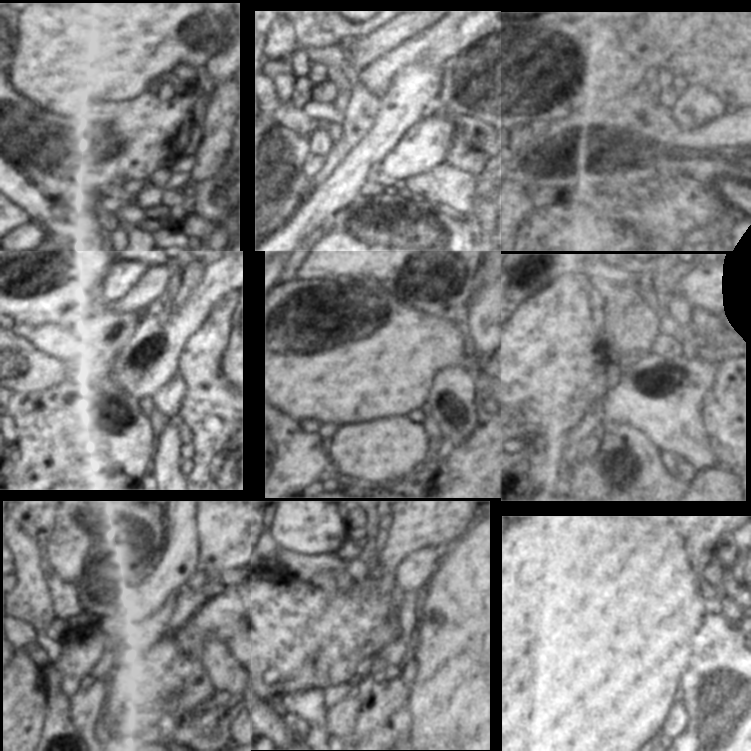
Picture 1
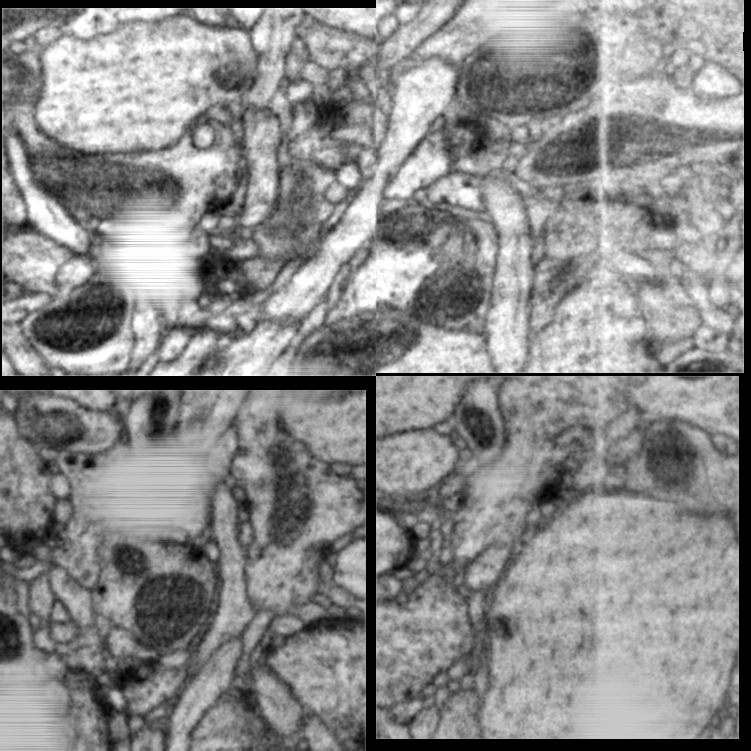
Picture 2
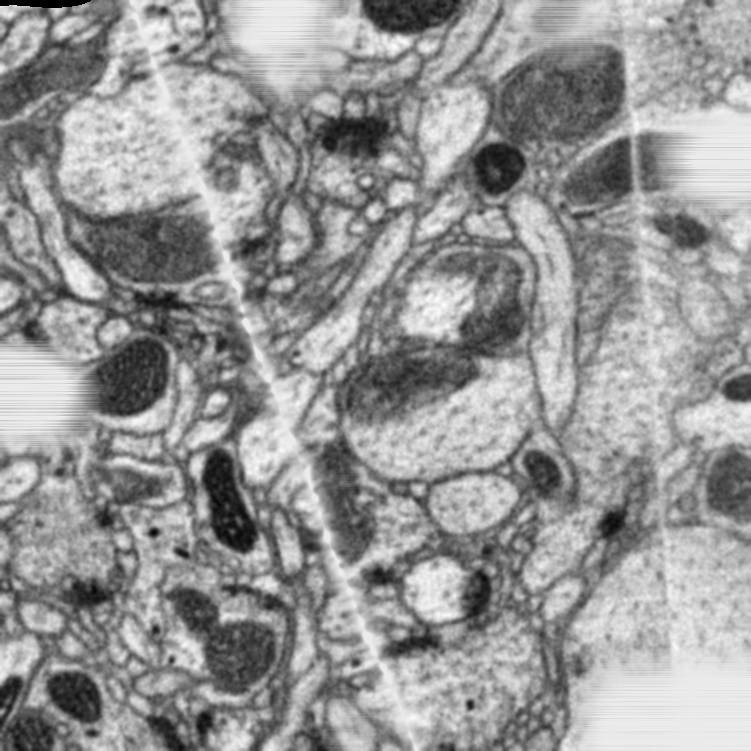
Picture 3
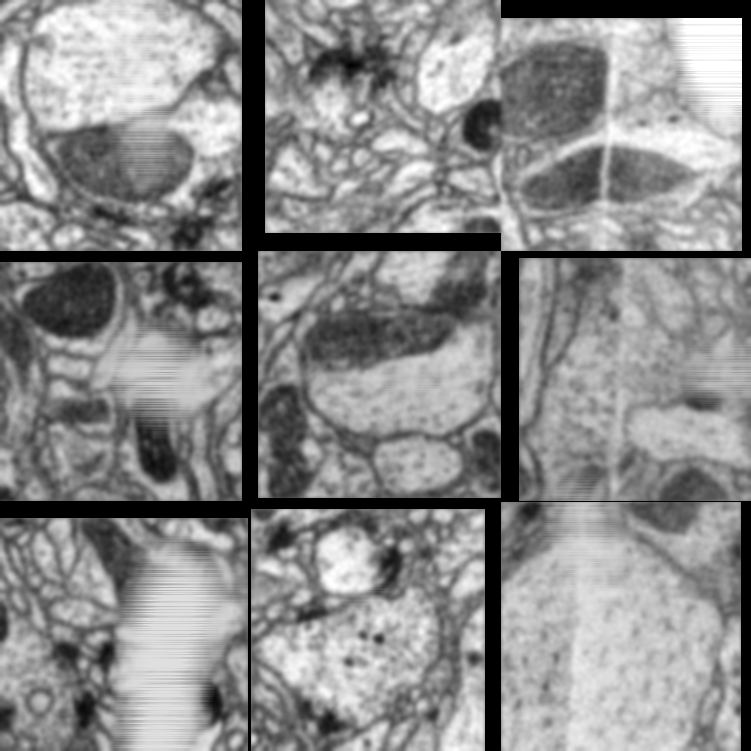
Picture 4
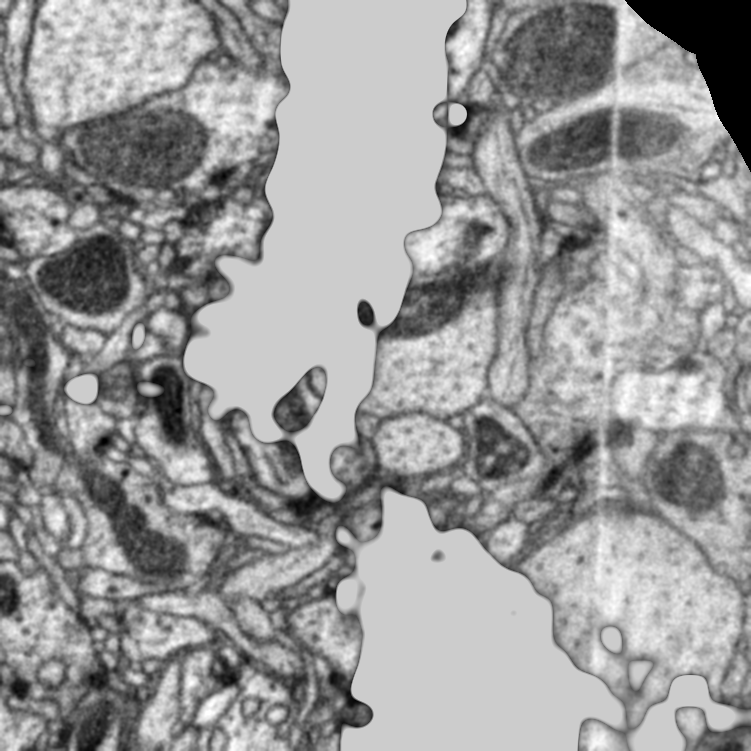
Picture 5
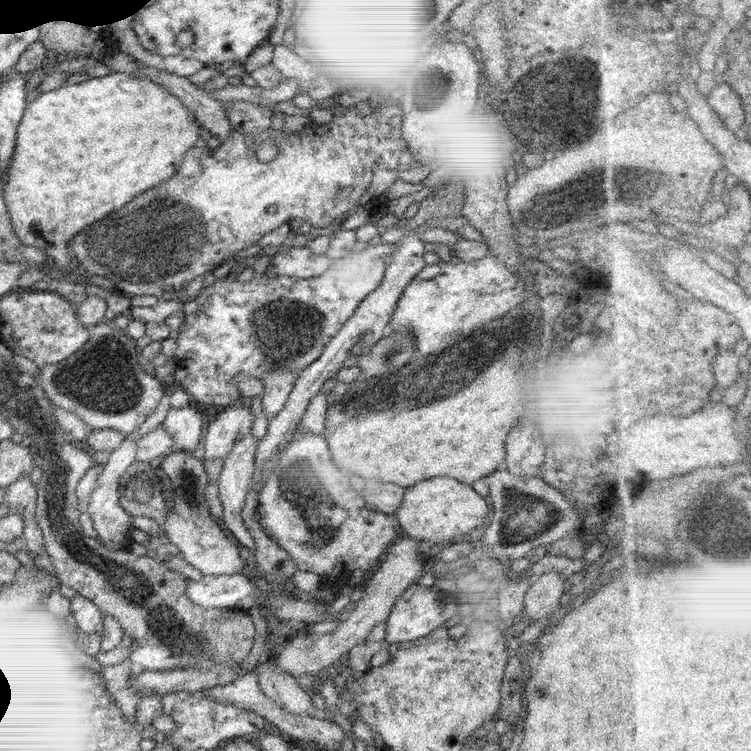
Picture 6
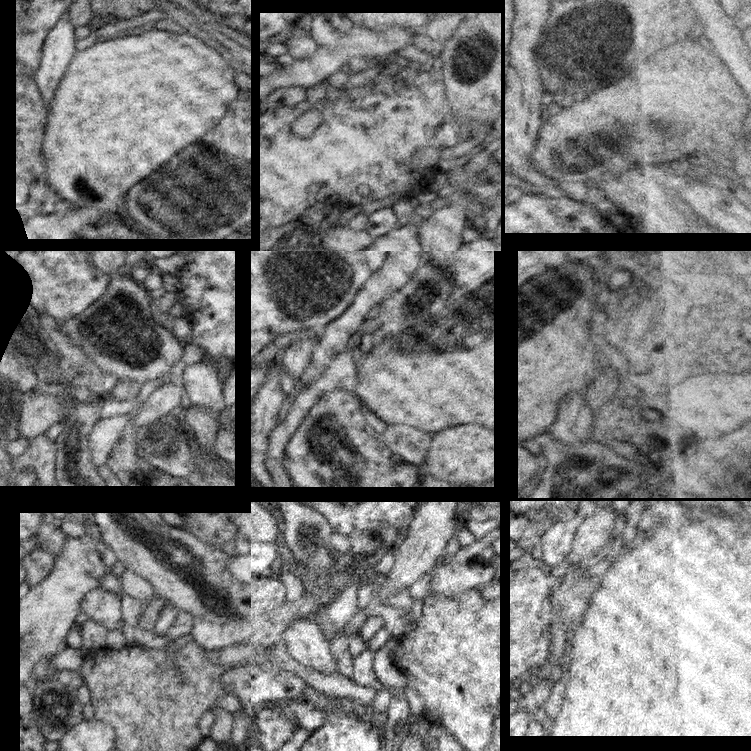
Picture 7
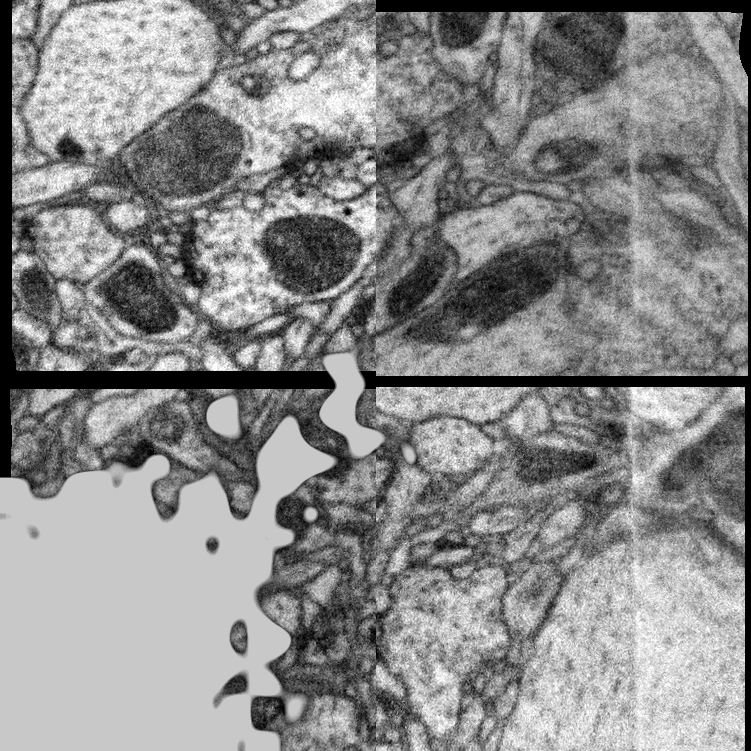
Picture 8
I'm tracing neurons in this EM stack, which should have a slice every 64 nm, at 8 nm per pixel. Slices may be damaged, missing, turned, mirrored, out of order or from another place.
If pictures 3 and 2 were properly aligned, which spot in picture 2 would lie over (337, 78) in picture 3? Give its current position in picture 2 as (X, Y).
(321, 45)

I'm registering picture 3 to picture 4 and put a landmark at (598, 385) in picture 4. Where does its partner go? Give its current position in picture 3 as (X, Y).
(632, 387)

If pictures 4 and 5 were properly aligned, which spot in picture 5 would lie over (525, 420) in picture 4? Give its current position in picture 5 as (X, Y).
(513, 391)

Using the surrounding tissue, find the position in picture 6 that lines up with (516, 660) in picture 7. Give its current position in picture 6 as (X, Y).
(472, 713)

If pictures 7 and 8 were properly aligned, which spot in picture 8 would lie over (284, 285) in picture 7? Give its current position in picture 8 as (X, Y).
(290, 254)

